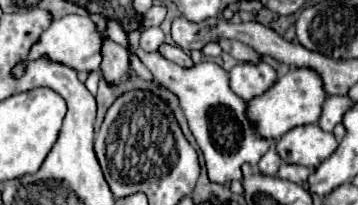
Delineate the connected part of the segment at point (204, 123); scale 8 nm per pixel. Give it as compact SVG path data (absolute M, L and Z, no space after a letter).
M130 31L128 33L130 53L136 55L146 65L146 69L156 77L156 81L160 85L164 85L168 91L172 91L178 97L184 117L188 121L188 127L190 127L198 147L204 153L210 181L220 183L220 185L224 185L228 181L240 181L242 163L256 165L274 141L262 139L256 133L256 129L248 123L248 119L244 115L246 103L230 89L228 73L212 61L202 61L190 69L178 67L176 63L164 59L160 55L160 51L154 51L154 53L142 51L138 41L140 41L140 31Z

